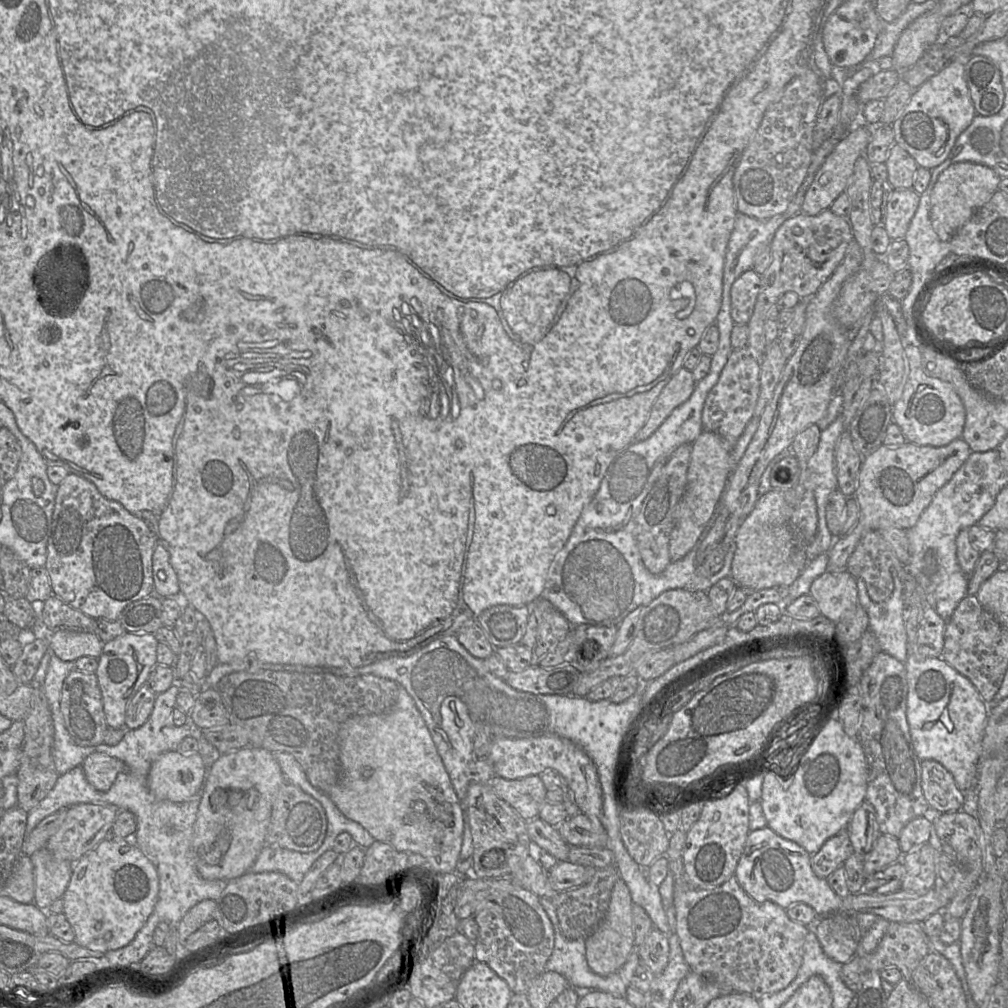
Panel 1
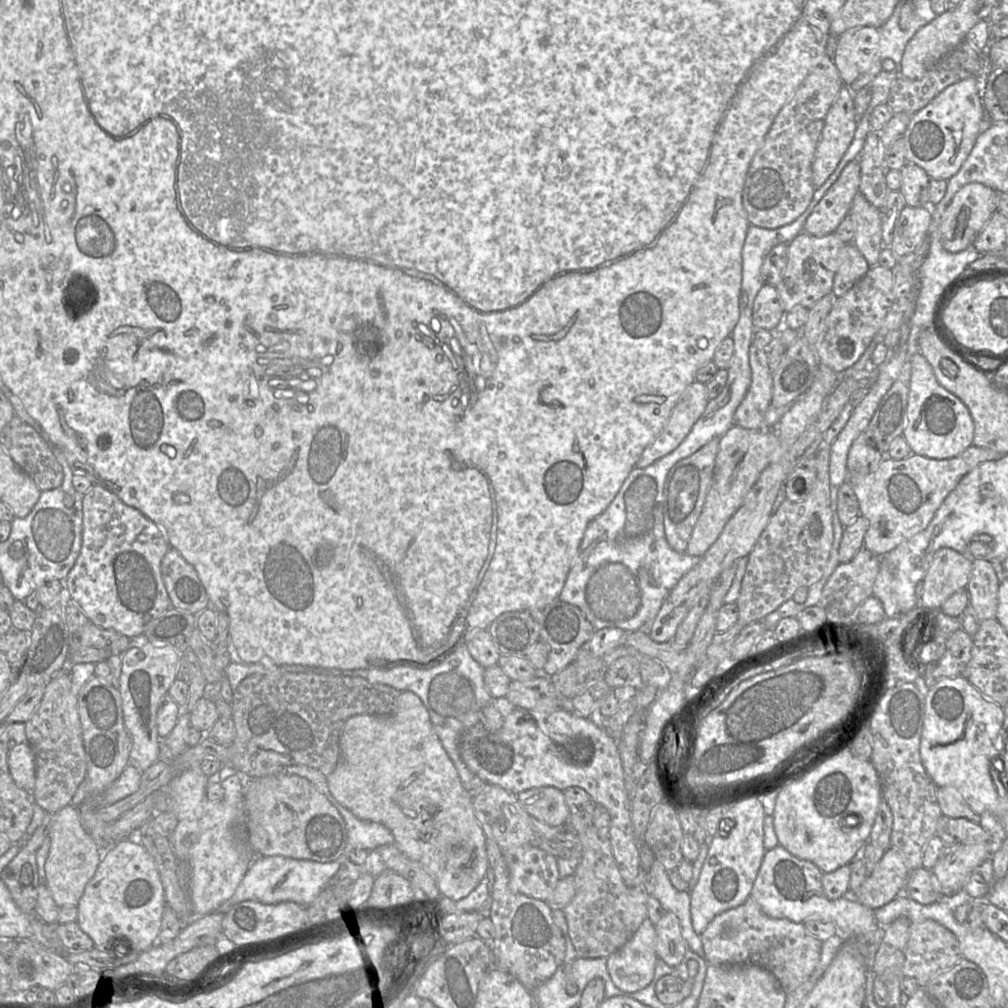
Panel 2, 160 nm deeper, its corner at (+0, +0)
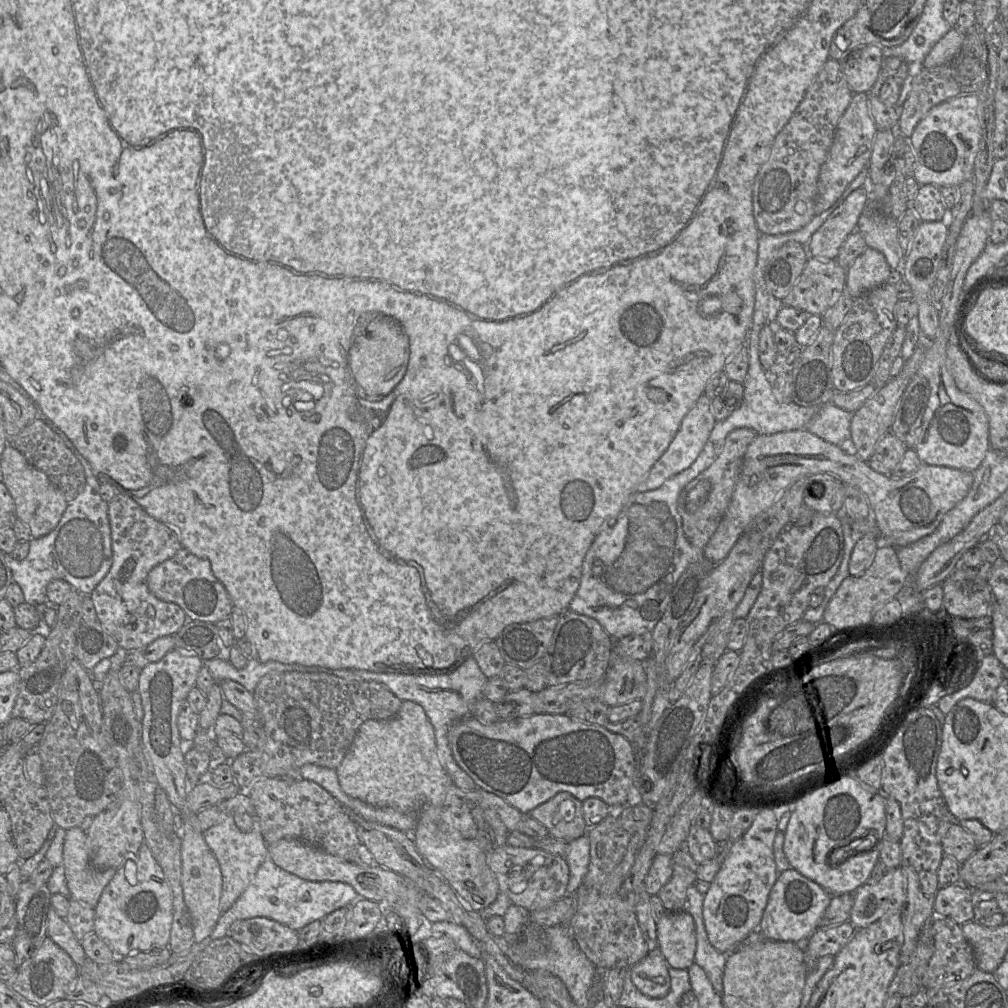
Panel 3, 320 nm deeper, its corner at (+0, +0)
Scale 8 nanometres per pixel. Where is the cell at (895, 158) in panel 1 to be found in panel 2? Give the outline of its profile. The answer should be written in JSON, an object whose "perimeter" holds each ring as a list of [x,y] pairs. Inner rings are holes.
{"perimeter":[[[907,162],[901,169],[902,184],[900,192],[906,204],[911,207],[930,207],[930,177],[921,167]]]}

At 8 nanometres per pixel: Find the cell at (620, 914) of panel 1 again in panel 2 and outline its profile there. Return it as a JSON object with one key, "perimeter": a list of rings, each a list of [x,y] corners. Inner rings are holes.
{"perimeter":[[[646,918],[632,938],[606,958],[615,986],[625,992],[637,992],[649,986],[654,979],[658,959],[655,947],[655,927]]]}

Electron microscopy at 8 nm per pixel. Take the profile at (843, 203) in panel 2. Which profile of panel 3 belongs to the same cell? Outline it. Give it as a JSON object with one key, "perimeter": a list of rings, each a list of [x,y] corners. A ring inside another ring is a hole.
{"perimeter":[[[868,186],[859,187],[832,211],[806,245],[810,256],[822,260],[837,260],[839,249],[856,230],[858,219],[868,205]]]}

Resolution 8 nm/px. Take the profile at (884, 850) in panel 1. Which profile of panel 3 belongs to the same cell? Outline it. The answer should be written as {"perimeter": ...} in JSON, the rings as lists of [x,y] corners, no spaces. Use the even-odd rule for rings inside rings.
{"perimeter":[[[901,867],[890,869],[875,884],[864,884],[855,891],[850,922],[855,928],[901,910],[907,897],[907,877]]]}

